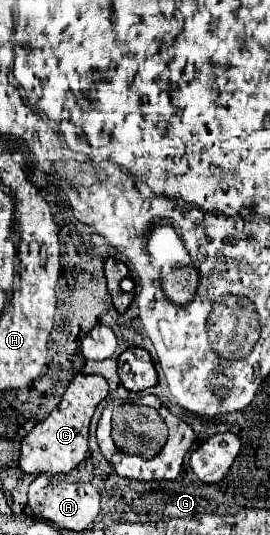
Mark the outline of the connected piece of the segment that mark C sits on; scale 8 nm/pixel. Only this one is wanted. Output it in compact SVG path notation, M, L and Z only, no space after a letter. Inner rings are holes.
M77 374L77 376L71 380L67 392L63 394L61 406L57 406L43 422L39 422L39 424L23 438L23 442L21 442L19 468L21 468L23 472L27 472L27 474L33 474L33 476L39 476L39 474L43 474L43 472L47 472L47 474L69 474L71 470L75 470L75 468L85 460L85 456L87 456L89 422L91 422L91 416L93 416L97 404L105 400L107 390L109 390L109 386L107 386L107 380L105 380L103 376L97 376L97 374Z

